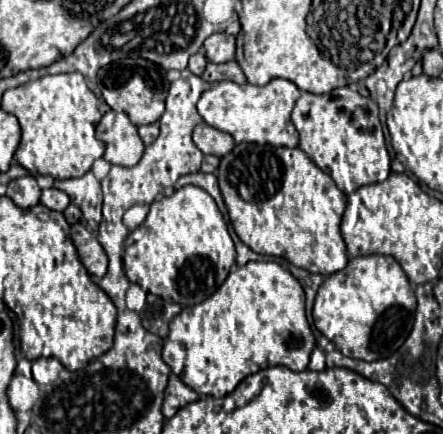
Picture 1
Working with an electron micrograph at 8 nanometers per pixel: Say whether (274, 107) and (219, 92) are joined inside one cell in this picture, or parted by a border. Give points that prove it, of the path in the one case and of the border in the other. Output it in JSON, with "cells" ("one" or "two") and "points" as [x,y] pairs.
{"cells":"one","points":[[272,109],[243,115],[239,95],[228,87]]}

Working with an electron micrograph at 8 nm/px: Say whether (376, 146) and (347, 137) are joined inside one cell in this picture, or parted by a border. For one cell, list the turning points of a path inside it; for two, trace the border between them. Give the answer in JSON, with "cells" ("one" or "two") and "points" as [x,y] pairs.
{"cells":"one","points":[[362,139]]}

